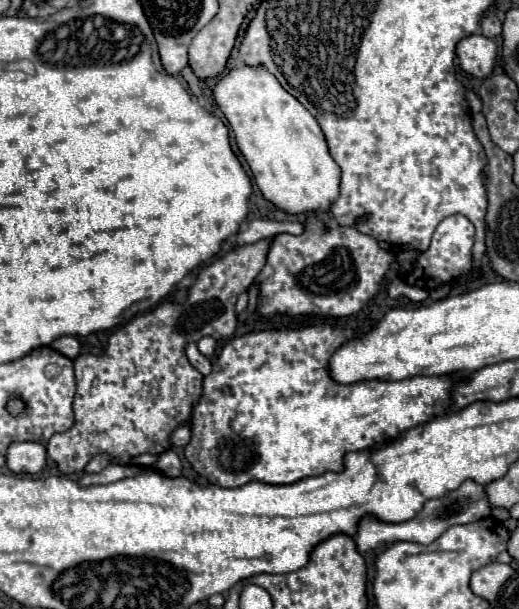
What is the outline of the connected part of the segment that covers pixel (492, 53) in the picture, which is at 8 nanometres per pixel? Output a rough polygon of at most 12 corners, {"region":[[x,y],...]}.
{"region":[[483,35],[457,43],[461,69],[485,79],[493,73],[497,45]]}

